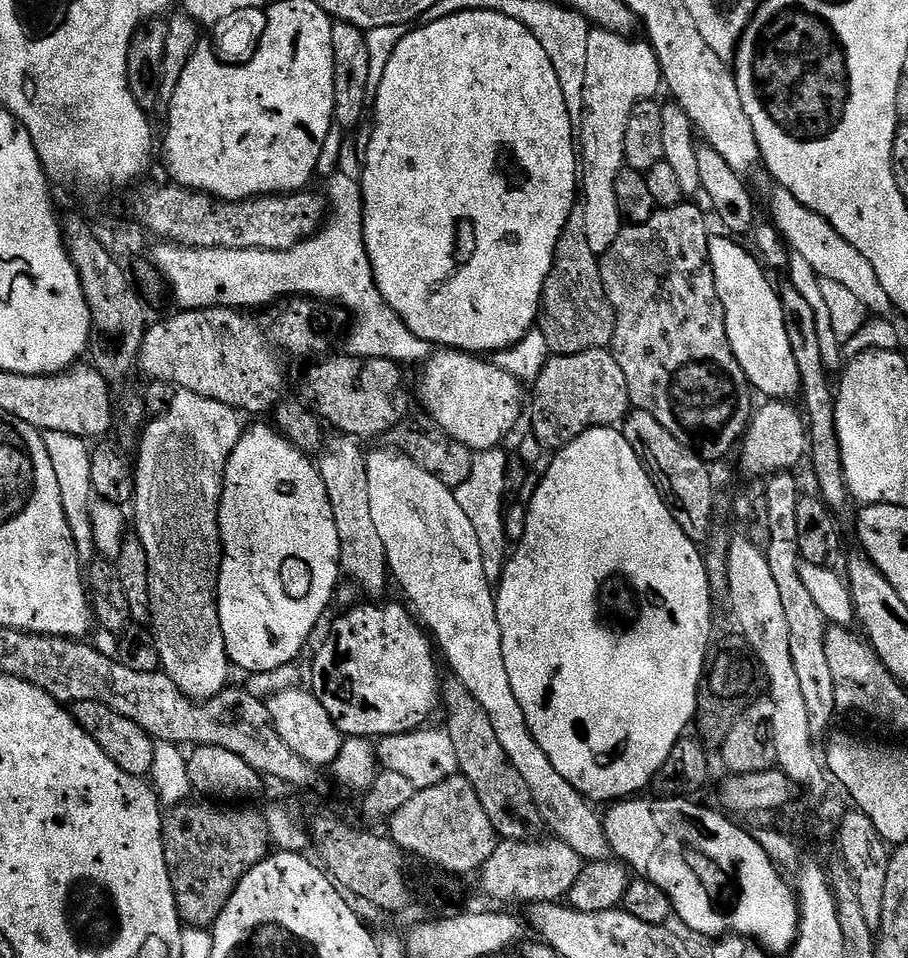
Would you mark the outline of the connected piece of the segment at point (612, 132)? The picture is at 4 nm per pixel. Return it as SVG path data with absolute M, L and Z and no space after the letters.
M604 28L589 31L586 42L586 98L584 99L584 116L578 122L578 152L582 157L582 208L584 204L584 224L582 230L590 244L590 249L603 254L615 248L622 231L622 217L618 210L618 198L614 194L614 182L626 166L626 126L630 126L630 114L636 105L644 100L653 99L656 91L662 88L660 63L656 51L643 39L618 36Z

